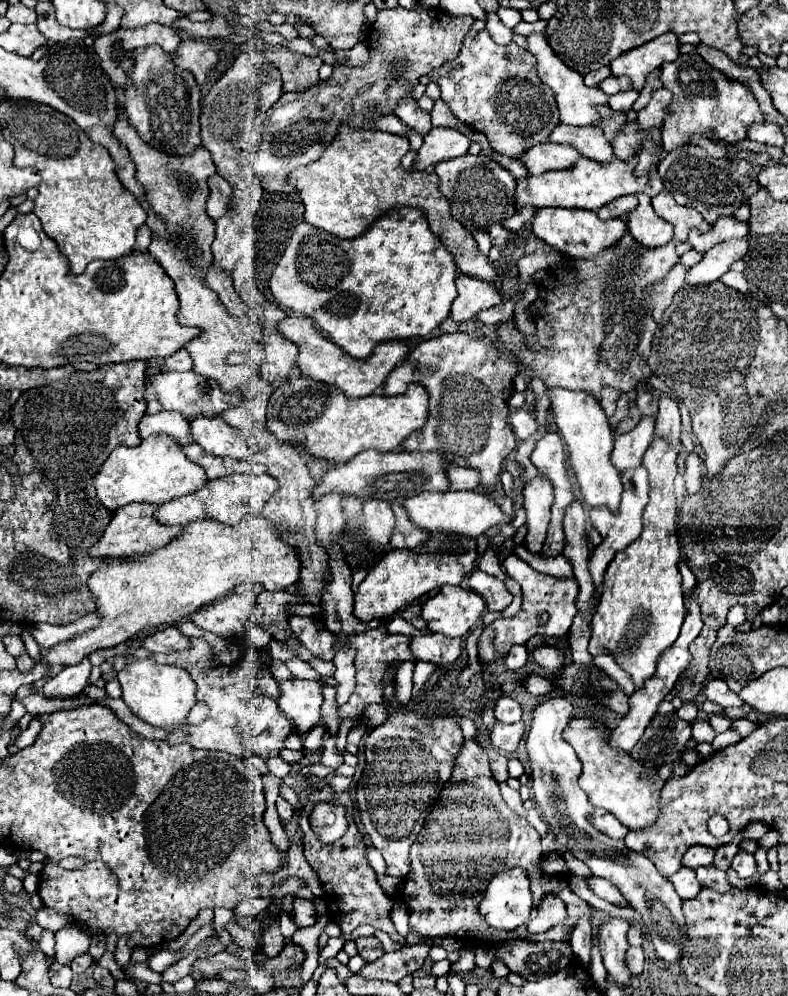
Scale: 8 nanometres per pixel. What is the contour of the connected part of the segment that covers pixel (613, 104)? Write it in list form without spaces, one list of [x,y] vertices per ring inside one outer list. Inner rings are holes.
[[[636,90],[619,92],[615,95],[610,96],[609,106],[615,111],[626,113],[629,109],[631,109],[638,96],[639,92]]]

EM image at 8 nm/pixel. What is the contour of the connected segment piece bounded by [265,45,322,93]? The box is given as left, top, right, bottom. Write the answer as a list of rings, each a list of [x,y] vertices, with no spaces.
[[[274,45],[268,47],[265,52],[268,61],[272,61],[280,73],[282,73],[282,81],[284,81],[284,91],[306,91],[310,89],[316,81],[320,81],[318,77],[318,69],[322,65],[320,57],[306,57],[306,55],[298,55],[292,53],[288,49],[284,49],[282,45]]]

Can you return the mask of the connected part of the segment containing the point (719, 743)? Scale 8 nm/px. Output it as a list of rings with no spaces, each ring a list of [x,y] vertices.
[[[728,729],[728,731],[724,731],[724,733],[718,733],[718,735],[716,735],[716,739],[712,741],[712,747],[718,751],[718,749],[728,747],[728,745],[738,743],[738,741],[740,741],[740,735],[738,735],[734,729]]]

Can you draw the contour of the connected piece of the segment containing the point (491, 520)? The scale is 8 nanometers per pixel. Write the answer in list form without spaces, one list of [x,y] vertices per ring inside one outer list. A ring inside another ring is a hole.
[[[424,491],[420,495],[408,497],[402,503],[402,507],[406,509],[410,521],[428,533],[442,531],[442,533],[478,537],[478,535],[484,535],[484,531],[494,525],[510,523],[510,517],[502,513],[498,503],[490,495],[478,493],[478,491],[444,491],[444,493]]]

